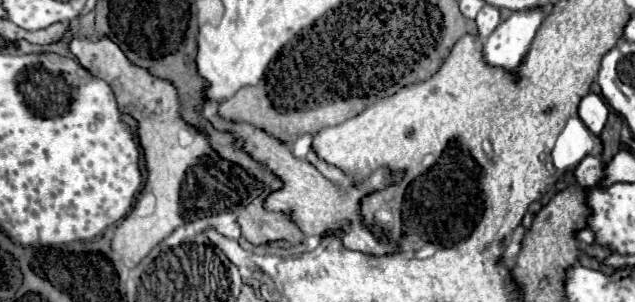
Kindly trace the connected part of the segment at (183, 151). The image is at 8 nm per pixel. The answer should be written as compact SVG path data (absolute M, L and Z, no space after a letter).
M108 37L72 39L70 51L84 69L110 85L120 113L128 113L138 121L138 143L144 149L144 163L148 171L148 179L138 199L142 193L154 191L154 209L150 215L138 215L134 209L114 229L112 251L122 257L126 267L136 267L182 223L216 213L234 213L252 201L252 193L254 197L260 193L262 185L254 177L250 177L238 165L216 157L208 145L208 139L202 133L196 133L196 129L188 129L188 125L180 121L176 89L170 81L160 81L146 69L132 65L124 57L122 49L108 41Z

